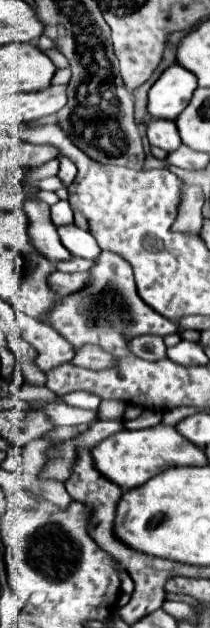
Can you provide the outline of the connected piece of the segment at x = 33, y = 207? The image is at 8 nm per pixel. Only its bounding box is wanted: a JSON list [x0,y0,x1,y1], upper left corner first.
[22,197,72,265]

